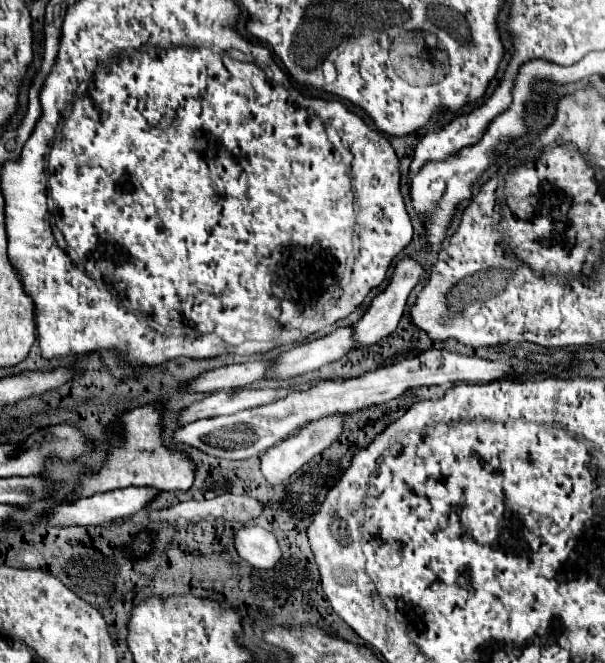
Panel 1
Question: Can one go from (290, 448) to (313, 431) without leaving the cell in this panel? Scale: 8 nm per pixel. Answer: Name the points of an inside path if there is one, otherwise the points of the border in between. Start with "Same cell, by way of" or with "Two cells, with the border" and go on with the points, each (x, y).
Same cell, by way of (302, 440)

